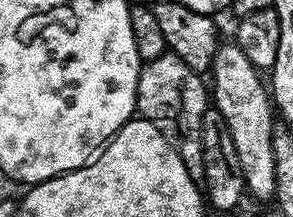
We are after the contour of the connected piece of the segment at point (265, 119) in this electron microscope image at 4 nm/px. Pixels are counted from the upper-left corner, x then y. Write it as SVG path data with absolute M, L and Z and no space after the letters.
M236 42L229 44L222 43L218 47L217 53L213 55L213 67L211 69L211 77L213 76L213 84L211 80L211 100L215 105L216 111L220 112L221 117L227 122L227 126L231 130L231 138L235 142L235 154L239 154L239 166L243 170L243 178L248 195L254 196L257 200L272 201L275 192L275 154L273 153L273 138L275 128L273 128L273 116L275 120L275 112L271 107L271 96L261 85L258 69L254 68L252 62L247 58L247 54L243 54L243 50L239 50Z

